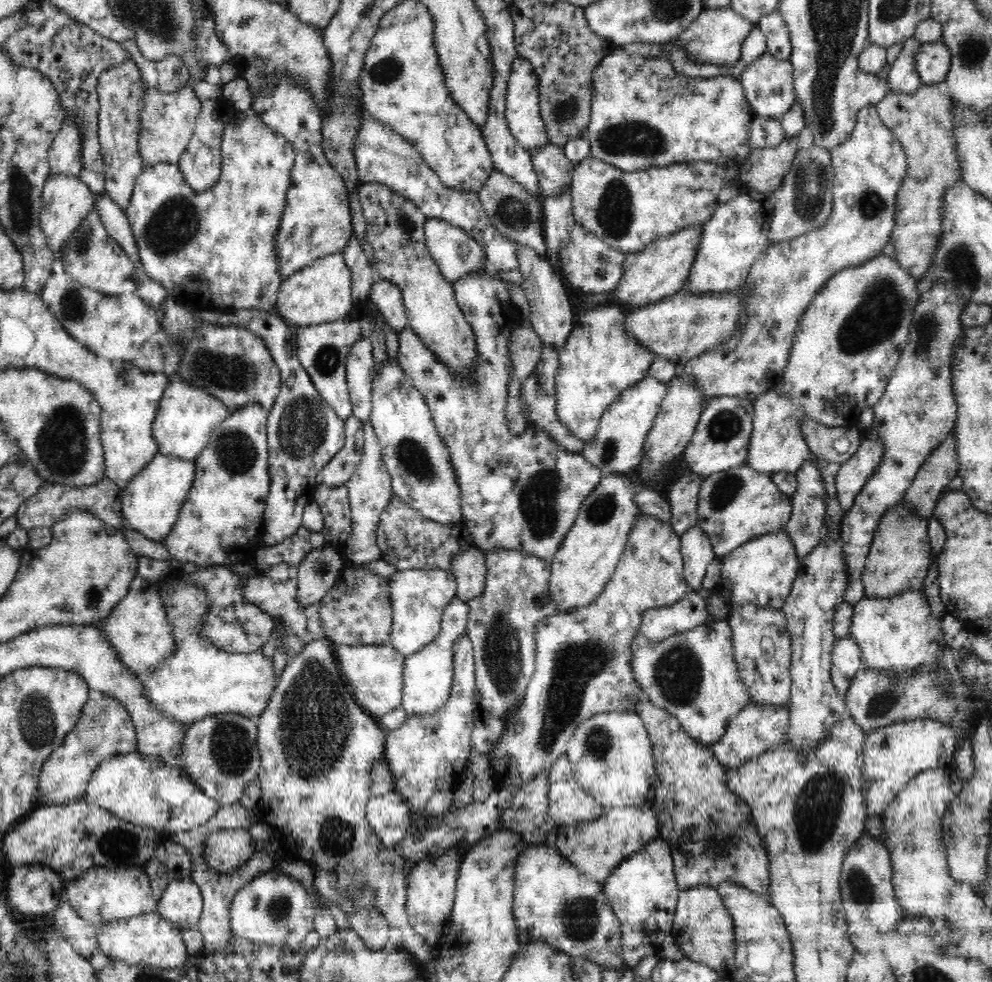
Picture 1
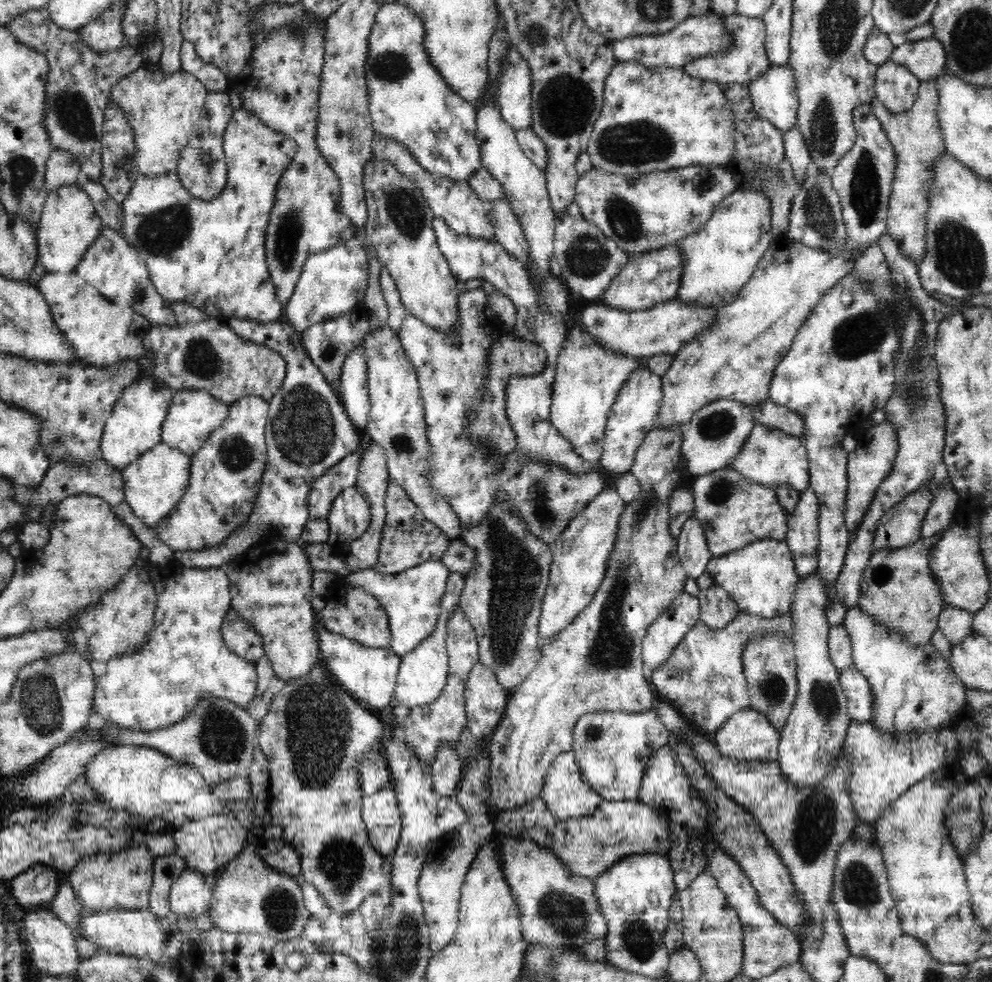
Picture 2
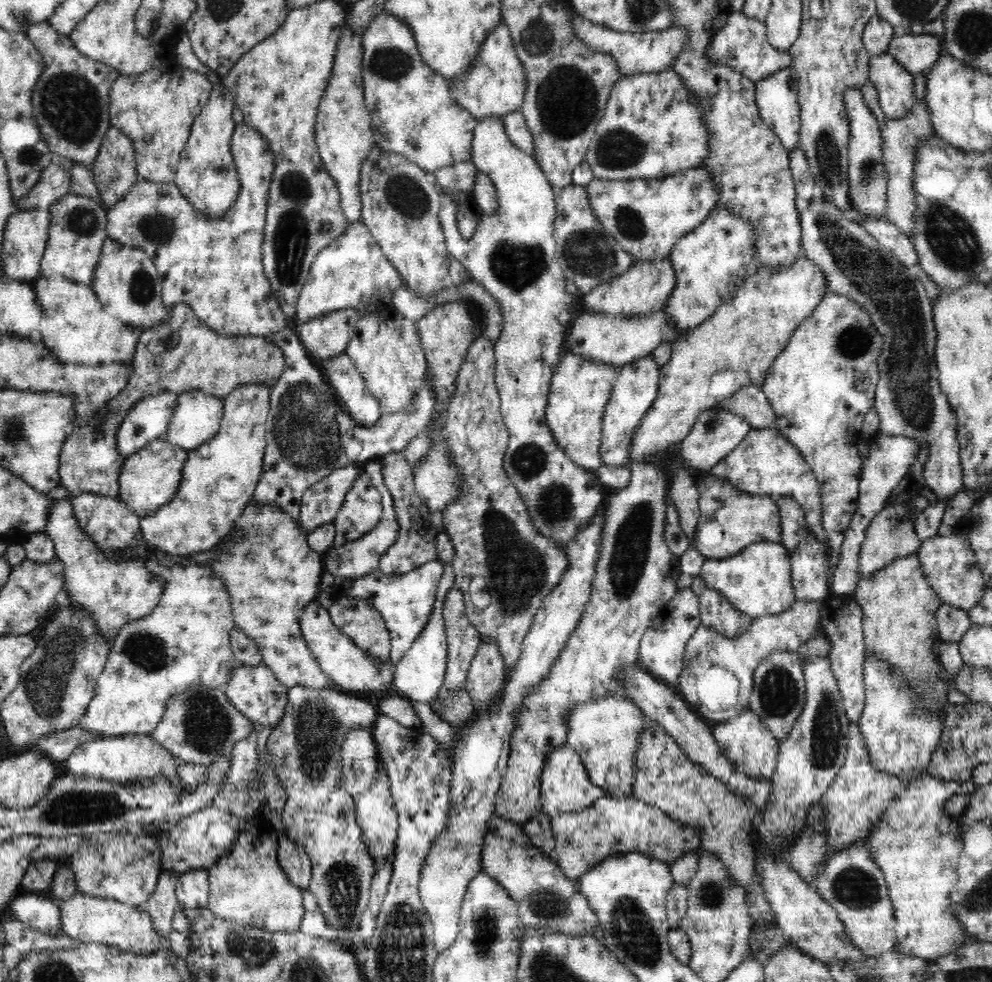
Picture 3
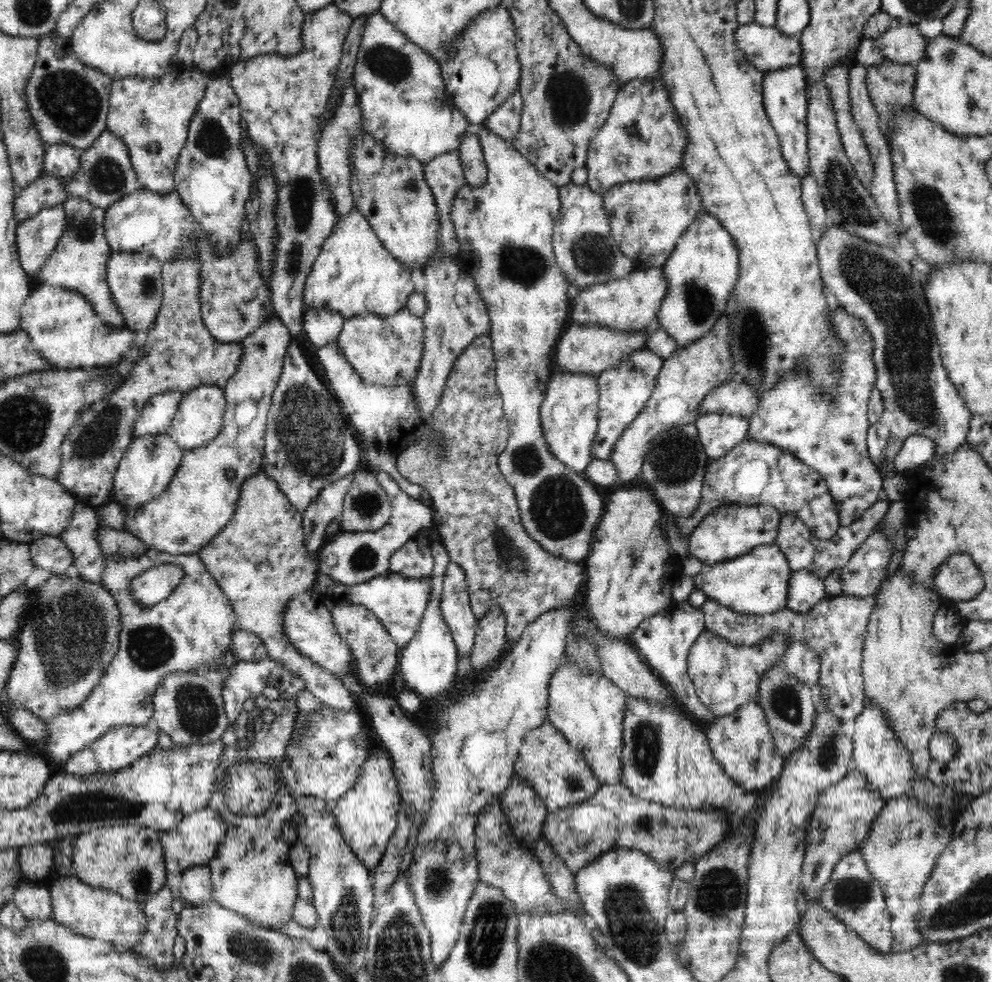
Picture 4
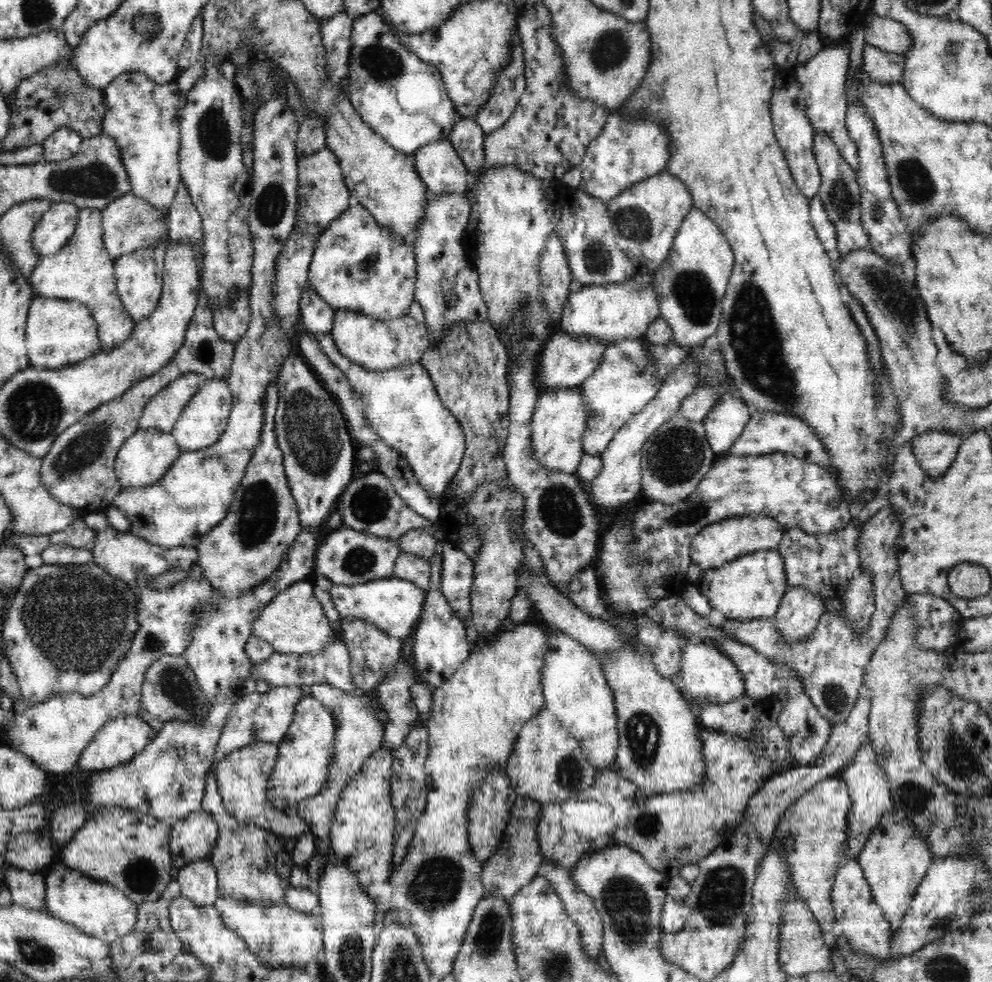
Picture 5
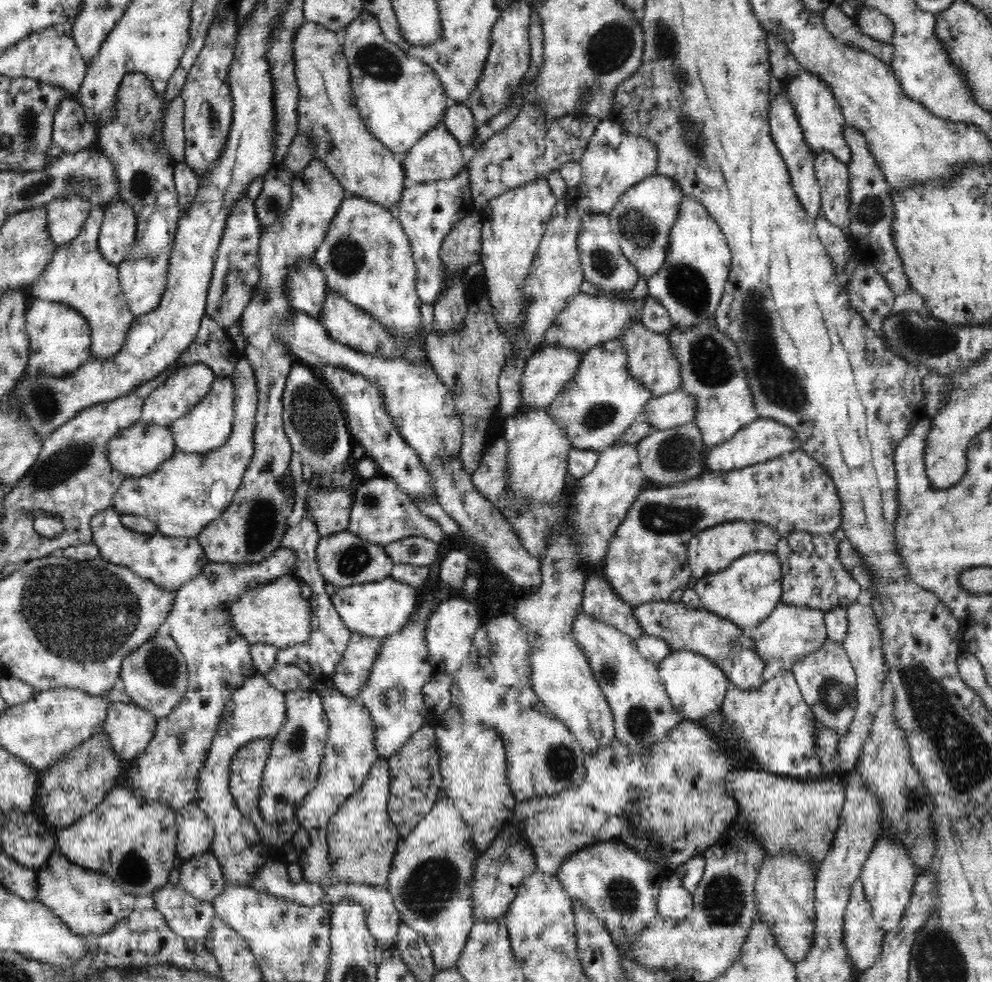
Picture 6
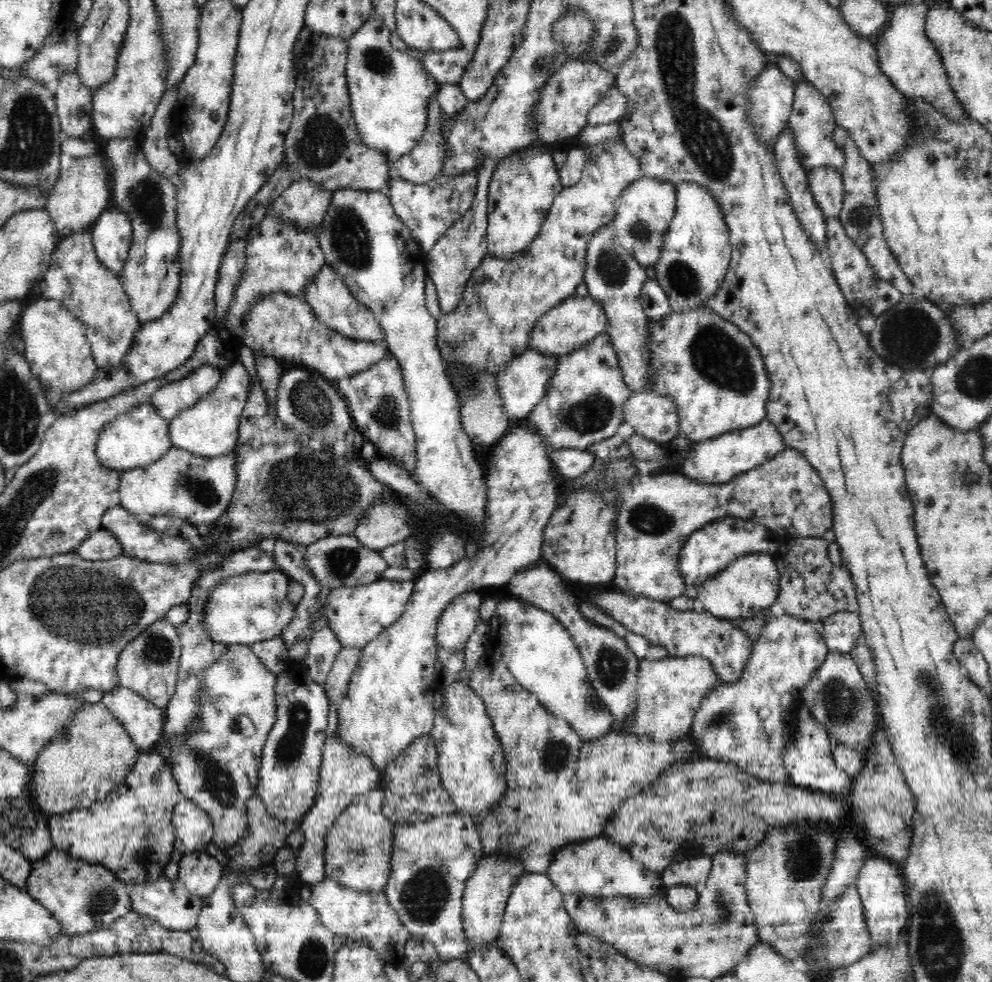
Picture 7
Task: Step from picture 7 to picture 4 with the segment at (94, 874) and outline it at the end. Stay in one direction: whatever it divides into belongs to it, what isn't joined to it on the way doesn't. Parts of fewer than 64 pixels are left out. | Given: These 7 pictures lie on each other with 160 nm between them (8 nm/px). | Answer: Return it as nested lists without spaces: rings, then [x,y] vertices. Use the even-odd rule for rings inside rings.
[[[75,874],[68,877],[56,876],[47,883],[51,892],[52,916],[57,923],[72,933],[111,942],[118,951],[134,950],[147,929],[147,916],[138,901],[121,897],[111,890],[93,889]]]

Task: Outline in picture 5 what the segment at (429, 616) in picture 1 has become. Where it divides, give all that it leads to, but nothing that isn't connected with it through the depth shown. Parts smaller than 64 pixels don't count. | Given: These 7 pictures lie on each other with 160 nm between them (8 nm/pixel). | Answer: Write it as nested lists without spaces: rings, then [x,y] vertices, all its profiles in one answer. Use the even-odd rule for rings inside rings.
[[[392,576],[364,582],[356,586],[333,585],[331,600],[336,605],[340,618],[362,618],[375,624],[400,641],[412,634],[414,624],[419,622],[425,604],[425,591],[412,582]]]

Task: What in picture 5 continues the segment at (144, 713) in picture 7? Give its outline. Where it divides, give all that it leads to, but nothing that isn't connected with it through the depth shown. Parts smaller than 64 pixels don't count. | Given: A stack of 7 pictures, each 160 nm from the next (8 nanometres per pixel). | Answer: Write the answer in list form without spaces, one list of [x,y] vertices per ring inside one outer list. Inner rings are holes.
[[[122,716],[106,723],[80,754],[75,769],[90,774],[130,762],[156,738],[154,731],[140,716]]]

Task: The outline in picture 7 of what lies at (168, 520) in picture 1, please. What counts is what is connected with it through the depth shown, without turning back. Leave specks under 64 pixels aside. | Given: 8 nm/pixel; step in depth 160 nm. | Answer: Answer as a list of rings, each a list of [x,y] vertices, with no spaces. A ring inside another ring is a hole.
[[[151,403],[135,406],[130,412],[109,422],[100,433],[96,454],[108,468],[125,473],[159,461],[173,447],[169,423],[156,413]]]

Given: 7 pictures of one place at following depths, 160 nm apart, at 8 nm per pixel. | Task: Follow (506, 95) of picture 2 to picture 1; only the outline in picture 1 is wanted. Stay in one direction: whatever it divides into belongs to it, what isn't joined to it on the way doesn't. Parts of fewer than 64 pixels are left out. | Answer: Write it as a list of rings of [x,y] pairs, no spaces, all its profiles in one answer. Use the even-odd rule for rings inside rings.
[[[517,55],[512,60],[512,68],[510,68],[510,76],[508,76],[507,82],[505,107],[509,130],[517,141],[519,148],[528,151],[531,156],[534,151],[552,142],[550,135],[548,135],[548,127],[546,127],[540,111],[538,73],[533,69],[531,62],[523,56]]]

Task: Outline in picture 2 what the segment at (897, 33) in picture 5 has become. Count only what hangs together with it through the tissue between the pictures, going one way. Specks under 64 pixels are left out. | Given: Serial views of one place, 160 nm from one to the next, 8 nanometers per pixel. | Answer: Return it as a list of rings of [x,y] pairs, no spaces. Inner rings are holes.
[[[935,36],[903,43],[892,51],[890,61],[904,65],[920,82],[937,80],[946,74],[947,54],[944,45]]]

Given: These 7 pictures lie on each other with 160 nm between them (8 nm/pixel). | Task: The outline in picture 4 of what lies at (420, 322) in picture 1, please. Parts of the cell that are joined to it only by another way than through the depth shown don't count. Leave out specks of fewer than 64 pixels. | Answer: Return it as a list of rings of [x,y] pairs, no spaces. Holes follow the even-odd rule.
[[[369,133],[360,138],[351,150],[352,178],[351,191],[358,209],[378,236],[383,247],[388,250],[406,269],[424,270],[436,249],[440,246],[438,207],[430,185],[425,179],[424,165],[414,158],[406,158],[388,151],[382,142],[376,141]]]

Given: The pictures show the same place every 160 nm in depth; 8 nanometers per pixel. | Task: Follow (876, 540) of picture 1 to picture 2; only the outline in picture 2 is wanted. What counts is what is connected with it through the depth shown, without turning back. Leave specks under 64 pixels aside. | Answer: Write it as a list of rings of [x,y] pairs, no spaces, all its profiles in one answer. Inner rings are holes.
[[[924,538],[902,547],[880,548],[872,553],[861,583],[859,608],[872,615],[876,623],[898,629],[904,639],[916,645],[931,642],[934,630],[939,627],[939,615],[946,607],[930,568],[932,553]]]

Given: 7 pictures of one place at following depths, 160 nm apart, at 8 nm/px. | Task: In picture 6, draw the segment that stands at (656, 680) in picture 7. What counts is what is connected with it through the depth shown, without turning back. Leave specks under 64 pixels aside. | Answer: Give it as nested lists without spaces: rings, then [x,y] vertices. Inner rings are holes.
[[[690,650],[673,651],[659,664],[659,673],[680,717],[692,721],[716,714],[731,686],[727,674],[713,660]]]

